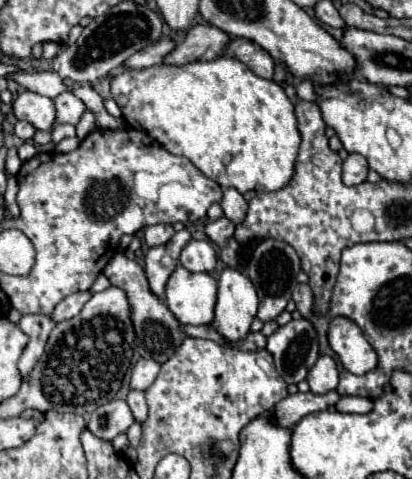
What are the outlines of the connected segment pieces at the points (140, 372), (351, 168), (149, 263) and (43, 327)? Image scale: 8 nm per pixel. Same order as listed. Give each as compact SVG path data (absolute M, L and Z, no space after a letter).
M140 358L132 370L132 380L130 380L130 388L134 390L146 390L158 376L160 372L160 364L156 360L146 360Z
M350 154L342 164L342 182L346 186L356 186L366 180L368 174L368 162L360 154Z
M180 230L172 236L172 240L168 244L150 248L146 254L146 278L150 284L150 290L164 300L164 286L170 278L170 274L174 272L174 268L178 266L178 256L182 252L182 248L190 242L190 232L188 230Z
M28 314L28 316L22 316L18 326L30 338L30 342L26 344L26 348L24 348L22 356L20 356L20 362L18 362L20 374L26 376L26 374L30 374L30 370L34 368L34 364L42 356L46 340L48 340L48 336L50 336L50 332L52 332L52 328L56 324L46 314Z

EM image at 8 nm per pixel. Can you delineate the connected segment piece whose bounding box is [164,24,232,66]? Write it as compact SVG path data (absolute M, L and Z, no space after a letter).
M194 26L186 34L184 42L180 42L172 52L170 58L166 58L164 64L182 66L192 60L214 60L218 56L224 56L228 42L232 40L230 34L214 28L214 26Z

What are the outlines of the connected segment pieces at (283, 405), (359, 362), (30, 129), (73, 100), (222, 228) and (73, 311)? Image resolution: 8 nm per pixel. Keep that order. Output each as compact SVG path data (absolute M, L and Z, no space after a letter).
M330 390L326 394L314 394L314 392L290 394L282 402L278 402L278 406L274 406L274 416L276 416L274 422L292 428L310 412L320 412L326 410L328 406L334 406L338 398L340 394L336 390Z
M346 316L332 318L328 340L344 366L348 368L376 368L378 366L376 350L368 344L364 332L354 320Z
M16 122L16 126L14 126L14 134L20 138L20 140L30 140L32 136L34 136L34 132L36 132L36 128L34 126L30 126L28 122Z
M64 92L58 98L54 98L54 106L56 106L56 124L72 124L76 126L82 118L82 114L86 112L86 106L80 98L76 98L72 92Z
M222 216L222 218L218 218L218 220L214 220L214 222L210 222L210 224L206 226L206 234L208 234L210 240L214 240L218 246L224 246L224 244L232 238L234 228L236 228L234 222L228 220L226 216Z
M78 292L78 294L72 294L72 296L64 298L64 300L54 308L54 312L52 312L50 316L52 316L56 322L68 320L68 318L76 316L76 314L82 310L82 306L84 306L90 298L92 298L90 292Z

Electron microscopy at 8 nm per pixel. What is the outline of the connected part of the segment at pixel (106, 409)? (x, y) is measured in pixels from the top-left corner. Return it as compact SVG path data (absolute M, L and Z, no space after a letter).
M110 400L98 406L88 418L88 430L102 440L114 440L120 432L126 432L134 424L130 406L124 400Z

